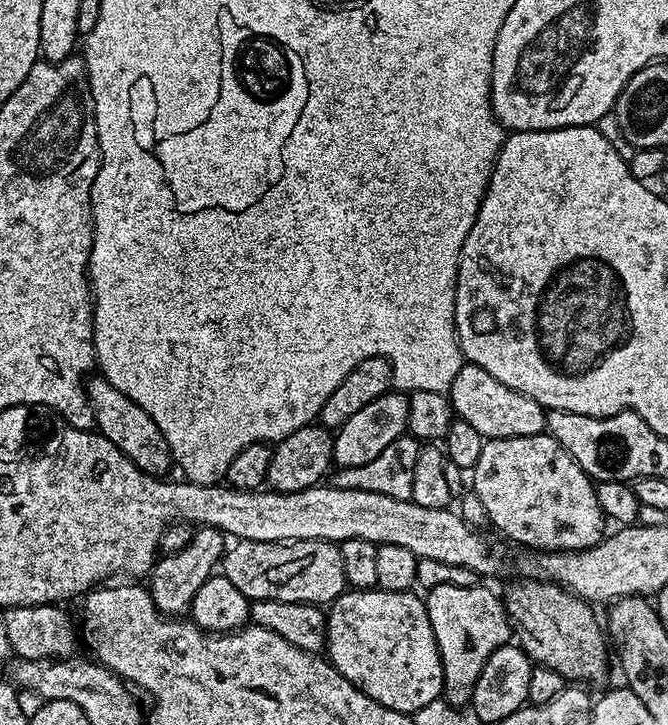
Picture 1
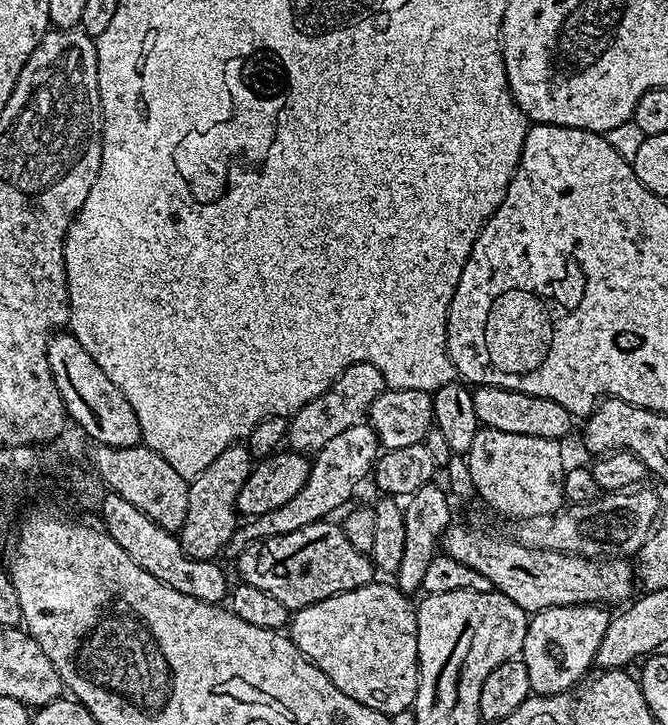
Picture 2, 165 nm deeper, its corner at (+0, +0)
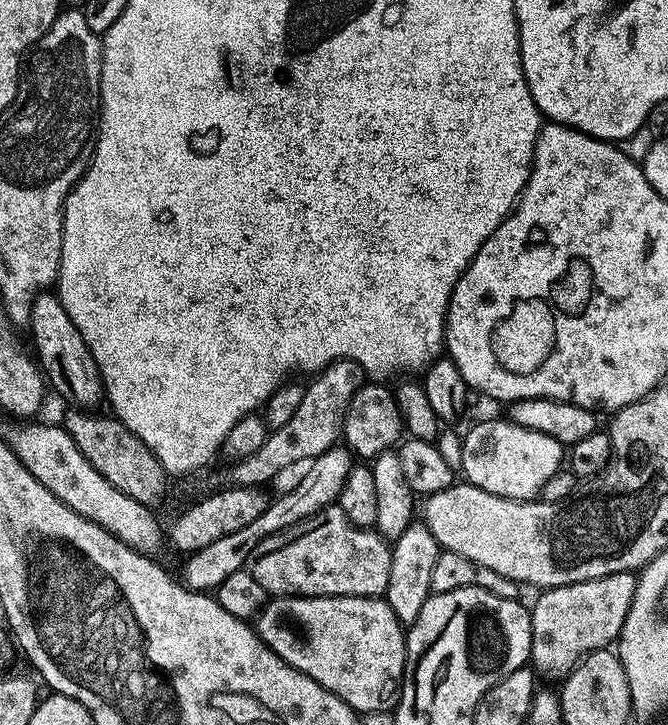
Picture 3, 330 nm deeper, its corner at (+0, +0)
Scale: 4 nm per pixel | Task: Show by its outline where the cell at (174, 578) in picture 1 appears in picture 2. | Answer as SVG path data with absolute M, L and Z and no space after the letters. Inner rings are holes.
M243 443L231 444L202 474L191 477L188 493L190 506L186 509L186 522L182 522L178 533L180 546L189 560L211 560L223 553L238 527L236 499L252 472L254 458Z

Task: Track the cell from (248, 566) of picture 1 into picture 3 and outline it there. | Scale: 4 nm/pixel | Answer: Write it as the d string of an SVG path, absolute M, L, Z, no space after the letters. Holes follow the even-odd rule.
M339 503L321 508L307 520L299 520L289 528L270 534L252 551L246 570L268 594L277 596L374 596L383 597L388 590L392 549L379 532L359 528L349 522Z

